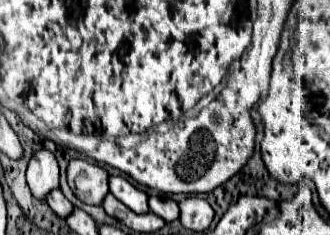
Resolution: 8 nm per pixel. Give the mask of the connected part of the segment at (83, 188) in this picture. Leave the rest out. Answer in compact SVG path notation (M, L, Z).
M71 160L67 166L67 180L75 196L85 204L101 206L109 194L109 172L87 160Z

